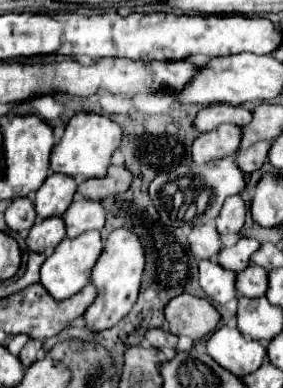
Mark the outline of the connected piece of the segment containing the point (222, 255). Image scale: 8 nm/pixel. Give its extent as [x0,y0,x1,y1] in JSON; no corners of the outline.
[215,237,259,271]

